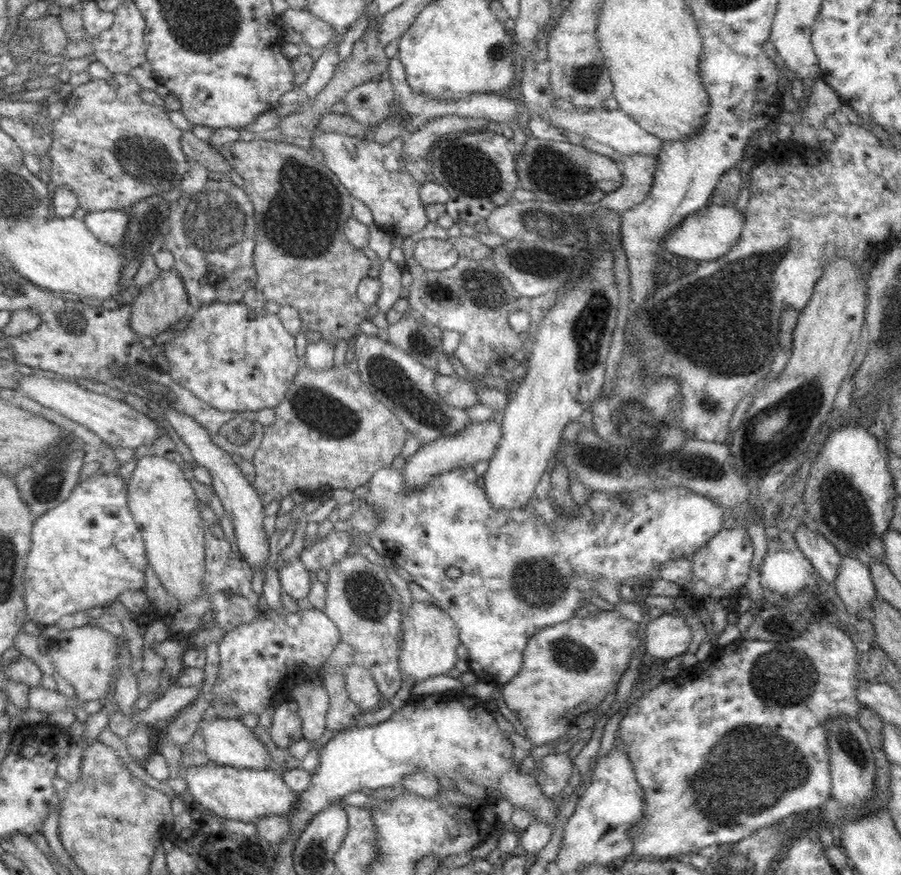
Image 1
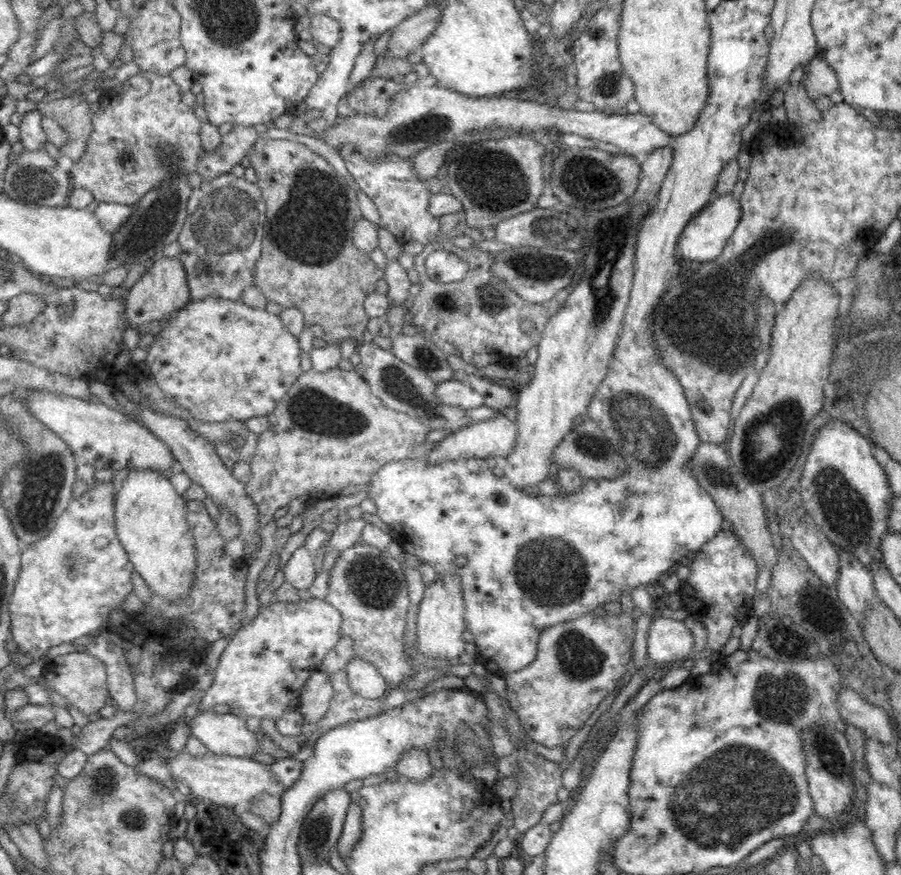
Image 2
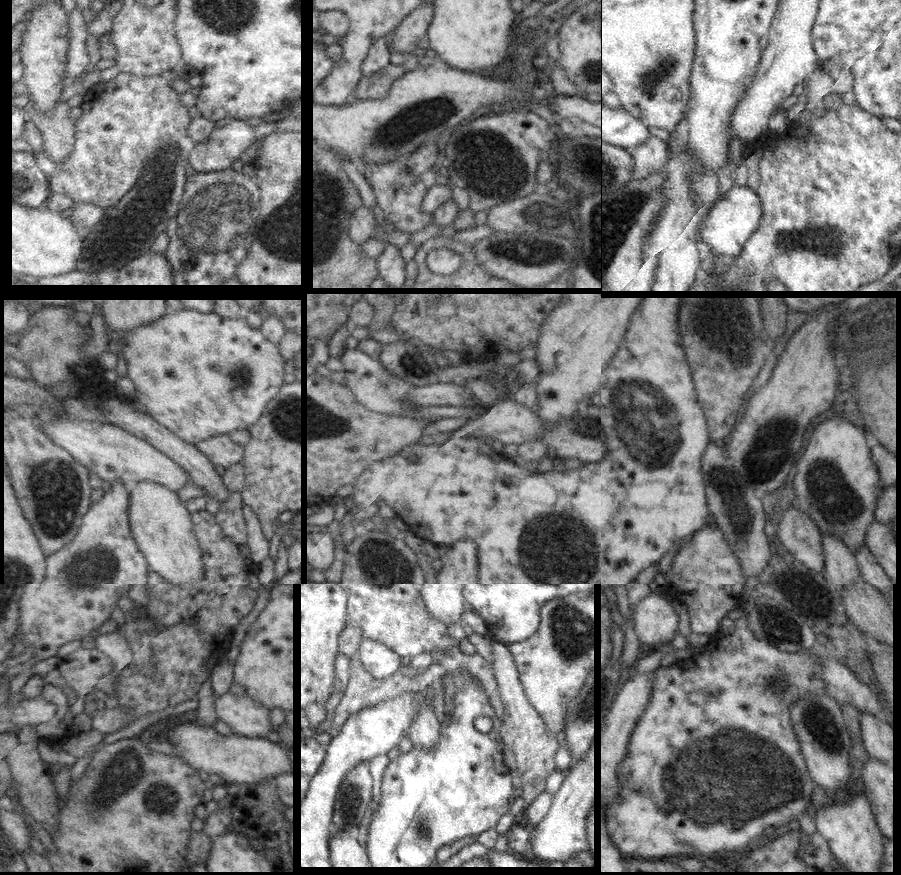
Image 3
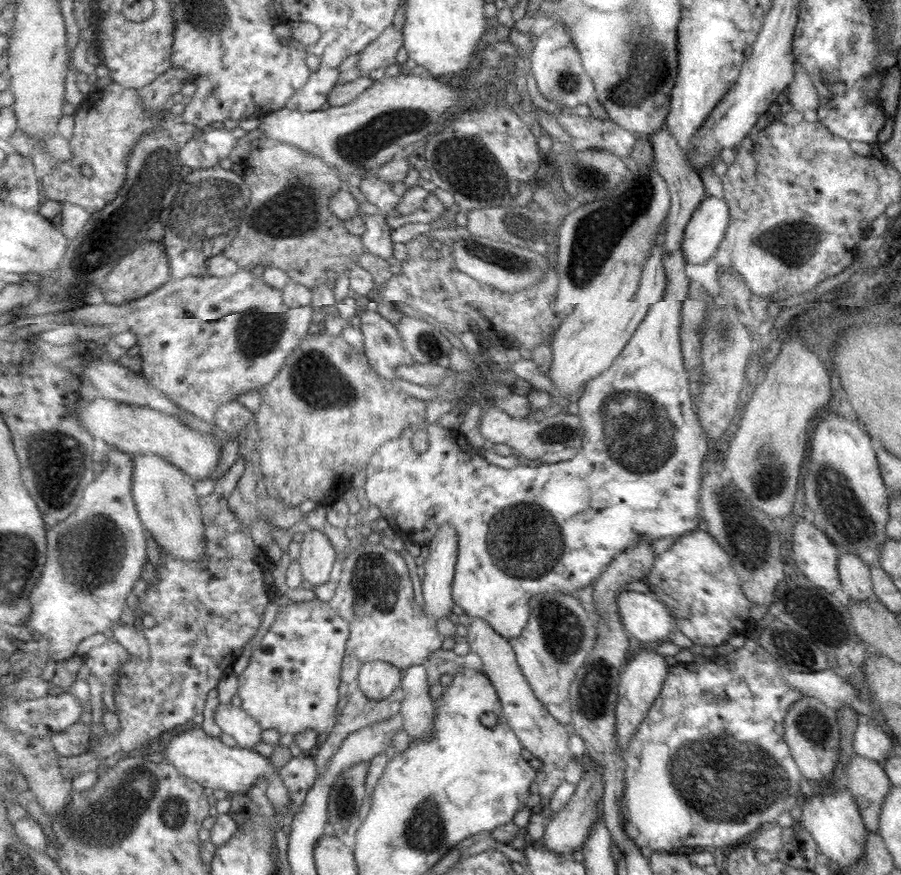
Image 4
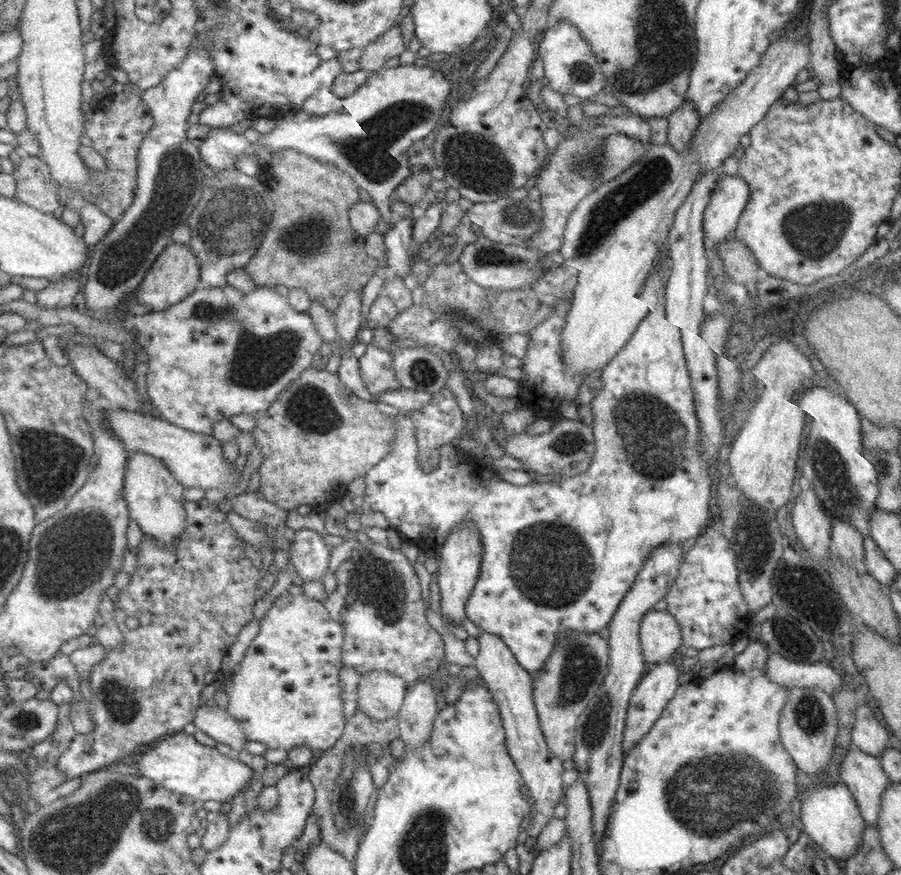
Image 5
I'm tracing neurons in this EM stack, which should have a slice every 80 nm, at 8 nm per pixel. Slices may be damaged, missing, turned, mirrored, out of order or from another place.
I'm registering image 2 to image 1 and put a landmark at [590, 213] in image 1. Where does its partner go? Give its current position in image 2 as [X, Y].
[604, 218]

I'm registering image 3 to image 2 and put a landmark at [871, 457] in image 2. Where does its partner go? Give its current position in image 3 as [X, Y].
[869, 458]

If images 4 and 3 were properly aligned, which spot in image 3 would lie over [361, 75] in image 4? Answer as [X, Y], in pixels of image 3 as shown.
[386, 64]

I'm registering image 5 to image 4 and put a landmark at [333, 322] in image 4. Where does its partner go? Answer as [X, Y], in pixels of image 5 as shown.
[332, 356]

